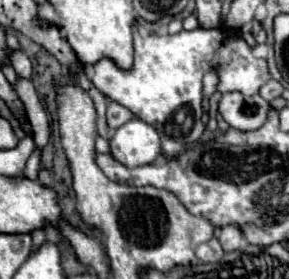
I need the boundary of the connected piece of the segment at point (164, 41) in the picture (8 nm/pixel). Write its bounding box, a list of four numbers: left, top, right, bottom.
[90,24,270,160]

